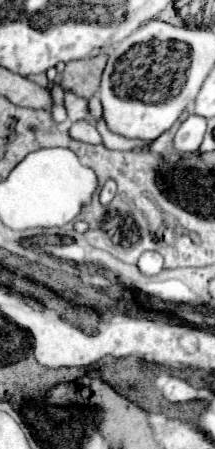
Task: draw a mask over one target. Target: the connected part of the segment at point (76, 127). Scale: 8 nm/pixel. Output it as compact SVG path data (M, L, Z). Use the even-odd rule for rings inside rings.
M77 120L77 122L73 122L69 132L71 132L73 138L77 138L81 142L89 142L89 144L99 144L101 142L101 136L99 136L95 124L89 122L89 120Z

